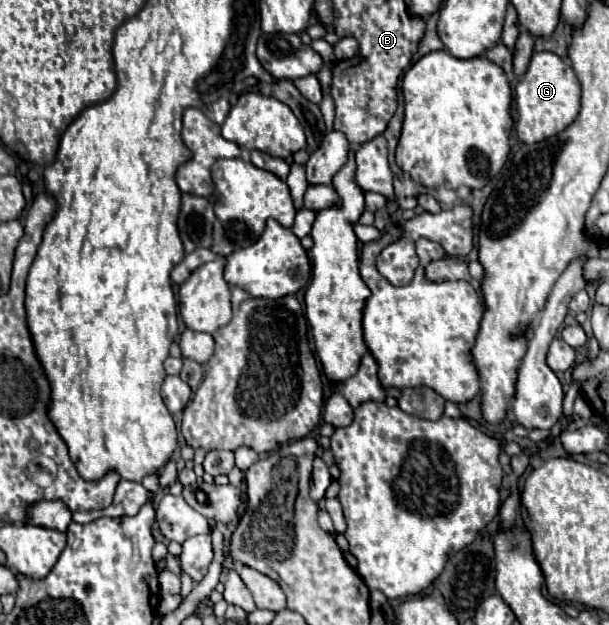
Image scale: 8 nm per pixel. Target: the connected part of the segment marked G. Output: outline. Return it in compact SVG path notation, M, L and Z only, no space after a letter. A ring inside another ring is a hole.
M540 51L532 55L528 71L516 85L516 133L524 143L538 143L564 131L580 111L580 83L556 53Z

